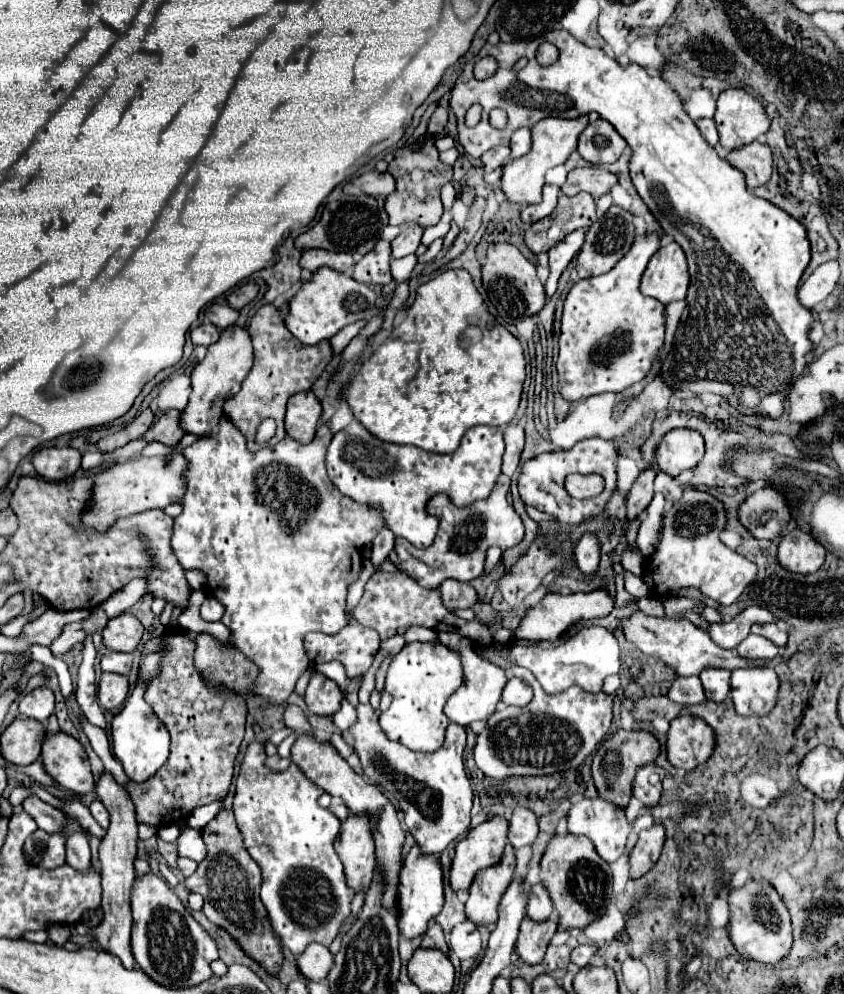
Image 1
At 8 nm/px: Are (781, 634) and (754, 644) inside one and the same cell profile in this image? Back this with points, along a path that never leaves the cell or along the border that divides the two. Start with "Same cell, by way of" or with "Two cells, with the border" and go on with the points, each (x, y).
Two cells, with the border (750, 634), (761, 635), (761, 637), (767, 638), (769, 639), (769, 641), (772, 641), (778, 648)

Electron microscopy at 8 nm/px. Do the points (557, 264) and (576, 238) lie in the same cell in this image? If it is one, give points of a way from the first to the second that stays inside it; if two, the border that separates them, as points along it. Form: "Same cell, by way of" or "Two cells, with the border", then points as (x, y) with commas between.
Same cell, by way of (566, 252)

